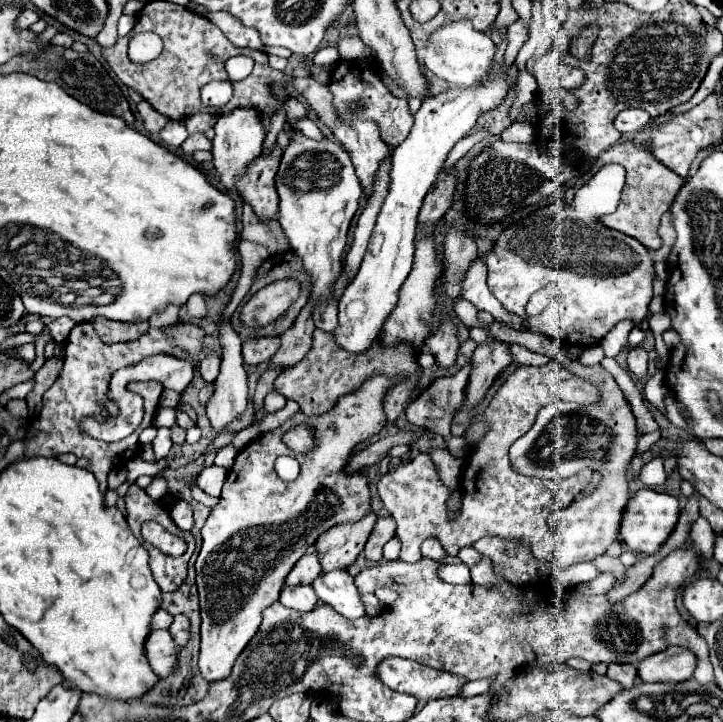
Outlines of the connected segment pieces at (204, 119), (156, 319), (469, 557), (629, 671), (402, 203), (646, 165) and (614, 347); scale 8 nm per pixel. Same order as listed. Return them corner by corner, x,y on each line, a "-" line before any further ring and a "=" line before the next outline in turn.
200,113
200,115
188,117
184,123
186,123
188,133
206,133
216,123
216,117
208,115
208,113
=
170,305
168,309
164,309
164,311
158,311
156,315
152,315
149,320
149,325
151,327
172,325
172,323
176,323
176,321
178,321
178,311
180,311
180,307
176,307
176,305
=
462,547
460,553
458,553
458,559
464,561
468,567
472,567
474,563
480,561
480,553
474,547
=
608,665
608,673
610,679
618,681
624,689
630,689
636,683
636,667
634,665
=
504,67
490,73
478,87
470,89
450,89
440,95
424,95
420,109
416,111
416,121
404,143
392,149
392,181
390,193
382,205
376,219
368,251
360,263
356,277
346,287
342,299
338,301
338,327
334,329
336,343
352,353
366,351
376,335
382,331
384,319
390,315
398,301
398,289
408,277
414,259
414,237
416,237
416,215
420,211
424,195
436,183
442,165
452,151
452,147
470,133
476,119
500,105
508,95
512,83
506,77
=
632,139
630,141
624,141
624,143
618,143
614,147
610,147
608,151
604,151
594,163
592,163
592,171
583,175
580,180
576,181
572,187
570,187
564,195
564,202
571,204
573,202
576,191
584,185
588,179
591,178
594,171
598,171
602,165
606,163
620,163
624,169
626,169
626,185
624,185
624,191
620,199
620,205
618,209
612,213
612,215
604,215
600,217
600,223
610,227
610,229
616,229
616,231
622,231
630,237
636,237
642,245
646,245
650,251
652,249
658,249
662,245
662,239
658,235
658,227
660,227
660,219
662,215
668,211
668,207
672,205
678,189
680,189
680,183
684,183
684,179
680,175
676,175
674,171
668,171
668,167
662,167
662,163
658,159
654,159
648,143
644,145
636,145
=
624,319
618,325
614,325
614,329
600,341
600,347
604,349
606,357
616,357
622,351
622,347
628,341
628,333
632,327
634,327
634,321

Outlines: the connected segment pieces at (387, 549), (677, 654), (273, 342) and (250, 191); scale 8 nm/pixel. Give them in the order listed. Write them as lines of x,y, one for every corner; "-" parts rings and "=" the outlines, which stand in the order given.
392,537
386,545
384,545
384,561
394,561
400,557
400,539
=
668,647
638,665
640,681
688,681
694,677
696,655
688,647
=
256,337
242,343
242,355
248,365
258,365
268,361
280,347
278,337
=
274,145
268,155
260,155
248,165
244,177
238,179
238,191
242,199
252,205
260,221
268,223
278,217
278,195
274,187
274,175
278,171
282,151

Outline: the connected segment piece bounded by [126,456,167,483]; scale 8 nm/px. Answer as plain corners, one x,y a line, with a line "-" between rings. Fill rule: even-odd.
140,456
130,459
126,463
127,478
130,483
134,483
138,477
148,475
154,477
163,469
167,469
167,460
162,459
158,463
144,461

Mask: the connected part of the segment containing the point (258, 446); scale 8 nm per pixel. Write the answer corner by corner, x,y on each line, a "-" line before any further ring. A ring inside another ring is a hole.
376,375
368,379
356,393
344,395
328,413
318,417
296,413
278,429
262,433
238,453
234,467
228,471
220,503
210,511
202,527
202,549
196,559
196,585
200,593
202,613
202,643
198,667
206,681
218,681
230,675
236,657
260,627
262,609
278,601
286,575
292,571
294,563
306,553
306,549
318,539
318,535
338,523
362,519
370,511
370,491
366,477
362,473
344,475
342,467
356,445
368,441
384,427
386,417
382,411
382,397
388,391
390,383
392,381
388,377
-
300,423
314,427
314,447
308,453
296,453
282,441
282,435
-
280,455
292,455
300,463
300,475
290,483
282,481
274,471
274,461

